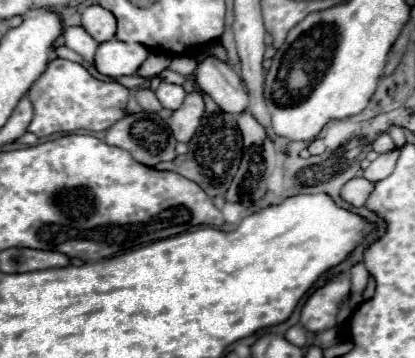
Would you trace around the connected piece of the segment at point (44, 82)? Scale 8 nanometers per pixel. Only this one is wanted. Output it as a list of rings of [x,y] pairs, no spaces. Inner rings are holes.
[[[54,58],[44,70],[44,74],[28,90],[28,98],[34,106],[34,118],[28,130],[34,132],[38,138],[56,132],[108,130],[112,124],[124,118],[128,94],[128,88],[124,88],[122,84],[98,80],[78,62]]]

